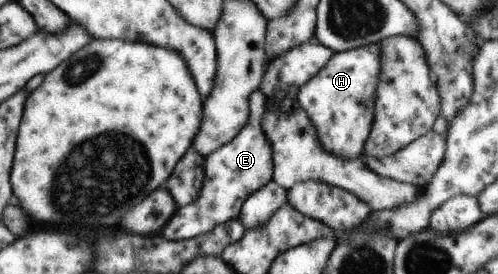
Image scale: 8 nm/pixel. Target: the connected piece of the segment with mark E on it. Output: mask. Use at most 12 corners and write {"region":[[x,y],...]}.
{"region":[[265,94],[247,124],[204,157],[199,196],[159,233],[191,239],[236,220],[272,181]]}

